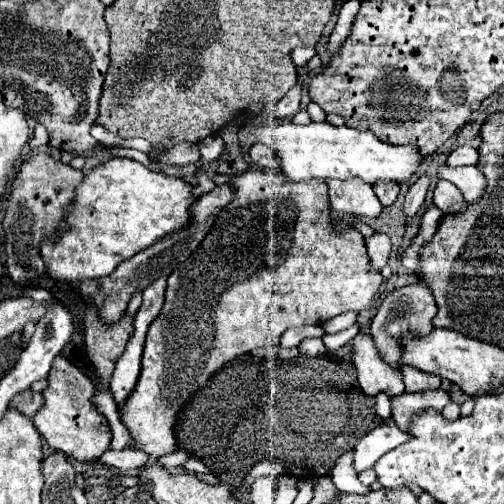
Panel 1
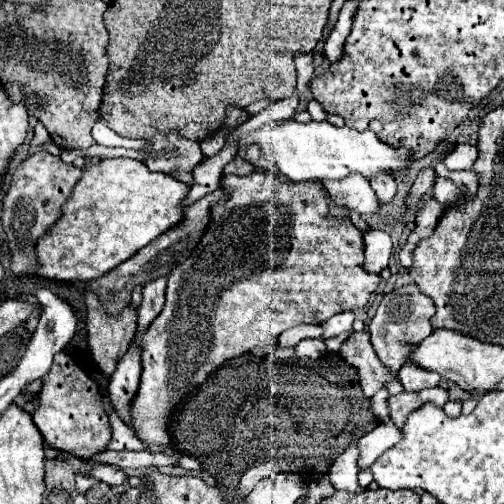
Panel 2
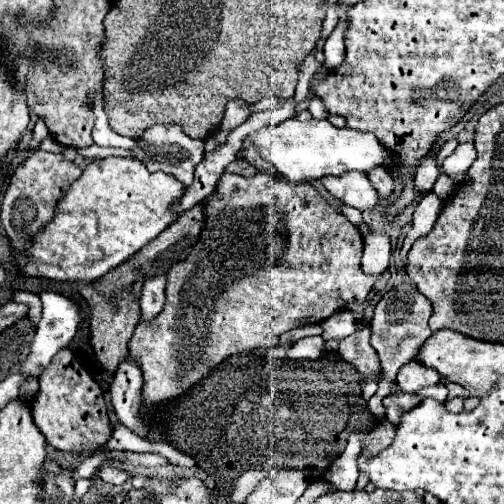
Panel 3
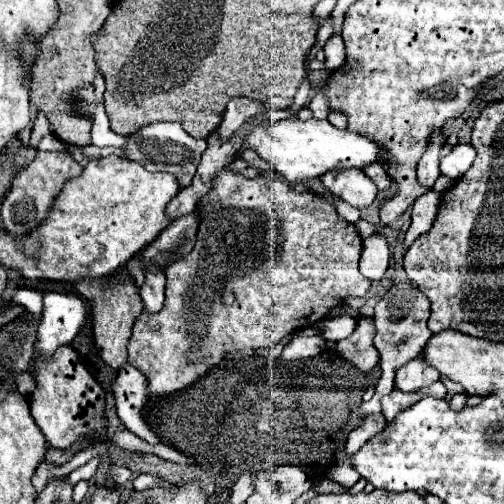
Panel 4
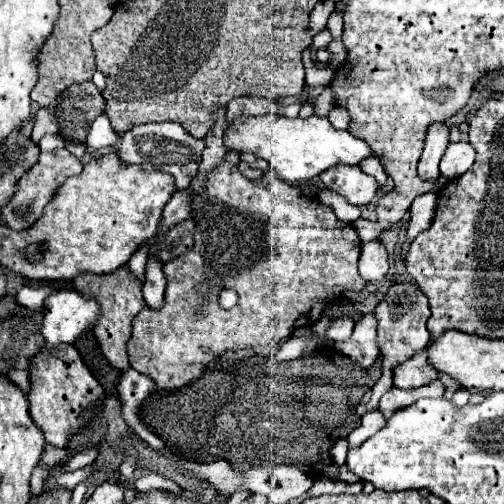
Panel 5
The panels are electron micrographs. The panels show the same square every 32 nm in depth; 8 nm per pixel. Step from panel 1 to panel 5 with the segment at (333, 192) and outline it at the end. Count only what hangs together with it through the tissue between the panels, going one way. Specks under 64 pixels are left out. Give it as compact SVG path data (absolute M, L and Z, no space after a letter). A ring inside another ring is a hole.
M338 164L334 168L328 168L326 172L320 174L320 180L324 182L326 188L342 194L356 206L368 204L378 188L376 180L364 174L360 166L348 166L348 164Z

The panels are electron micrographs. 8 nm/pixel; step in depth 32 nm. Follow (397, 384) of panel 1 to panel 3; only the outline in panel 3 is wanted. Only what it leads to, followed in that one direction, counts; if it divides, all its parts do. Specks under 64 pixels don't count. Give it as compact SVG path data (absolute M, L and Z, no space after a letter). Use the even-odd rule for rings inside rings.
M362 322L362 328L356 330L354 334L350 334L348 338L340 340L340 346L338 346L340 356L346 362L354 364L356 370L366 376L364 378L364 388L362 388L364 400L370 400L374 396L374 392L378 390L378 378L376 378L376 374L380 374L378 354L370 346L370 338L372 338L370 324Z

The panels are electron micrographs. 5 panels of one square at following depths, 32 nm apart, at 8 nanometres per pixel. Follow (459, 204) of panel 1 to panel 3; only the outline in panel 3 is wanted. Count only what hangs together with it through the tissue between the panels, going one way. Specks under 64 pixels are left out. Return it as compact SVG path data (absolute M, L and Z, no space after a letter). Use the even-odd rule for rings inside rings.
M440 174L432 190L434 190L434 192L440 196L440 198L446 198L446 196L450 196L450 194L456 190L456 182L454 182L450 176Z

